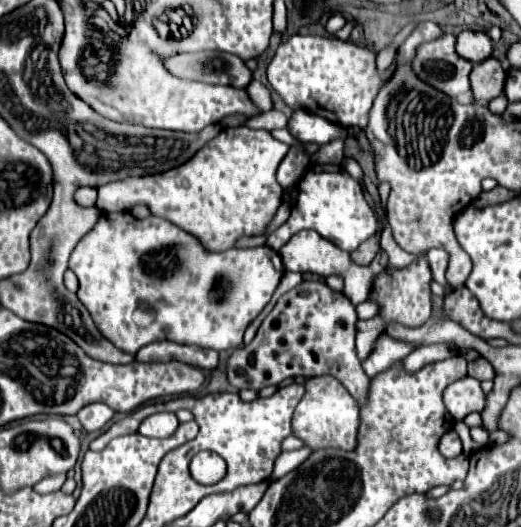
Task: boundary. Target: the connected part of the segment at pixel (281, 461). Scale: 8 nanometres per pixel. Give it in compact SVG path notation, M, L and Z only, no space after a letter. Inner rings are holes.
M303 447L303 449L297 449L297 451L285 451L285 453L281 453L277 457L277 461L275 461L275 469L271 473L271 479L279 479L279 477L287 475L297 465L301 465L311 453L313 453L311 447Z

